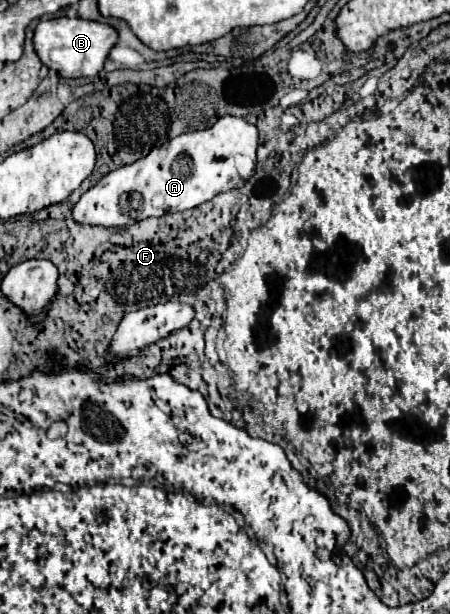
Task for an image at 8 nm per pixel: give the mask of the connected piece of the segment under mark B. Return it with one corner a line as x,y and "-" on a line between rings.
68,16
42,20
34,32
34,48
40,60
50,70
56,70
62,78
96,76
104,68
104,62
110,50
114,48
116,40
118,40
118,32
114,26
104,22
84,20
84,18
68,18

